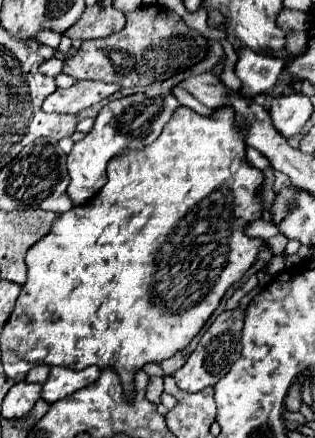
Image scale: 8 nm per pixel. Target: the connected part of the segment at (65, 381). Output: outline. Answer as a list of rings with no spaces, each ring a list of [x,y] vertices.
[[[91,366],[91,368],[85,368],[83,372],[75,372],[75,370],[69,370],[69,368],[51,368],[51,374],[49,374],[49,380],[43,384],[43,394],[41,398],[47,400],[49,404],[89,386],[91,382],[95,382],[99,378],[101,370]]]

